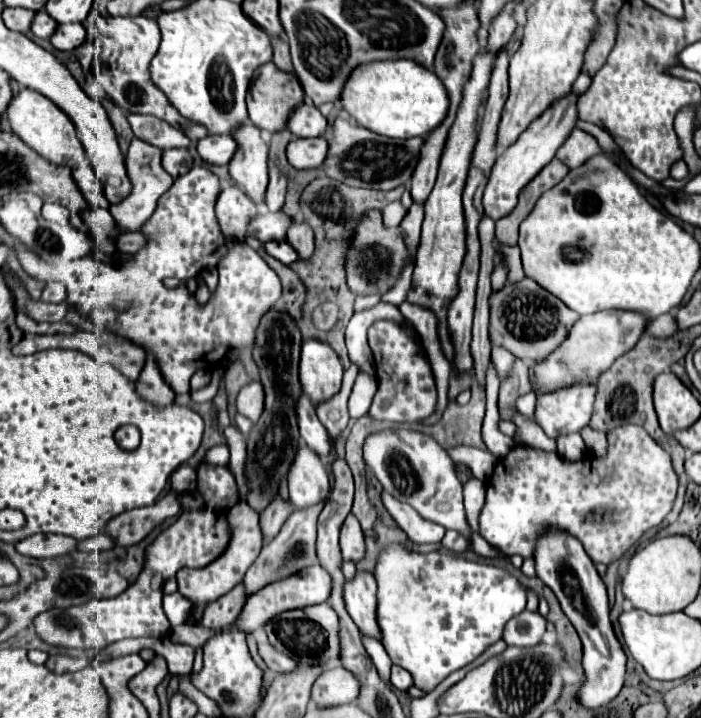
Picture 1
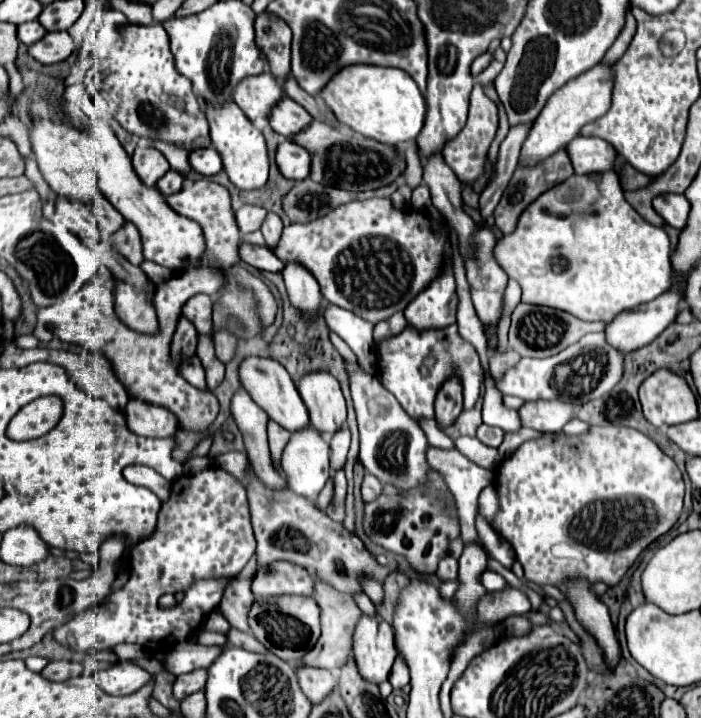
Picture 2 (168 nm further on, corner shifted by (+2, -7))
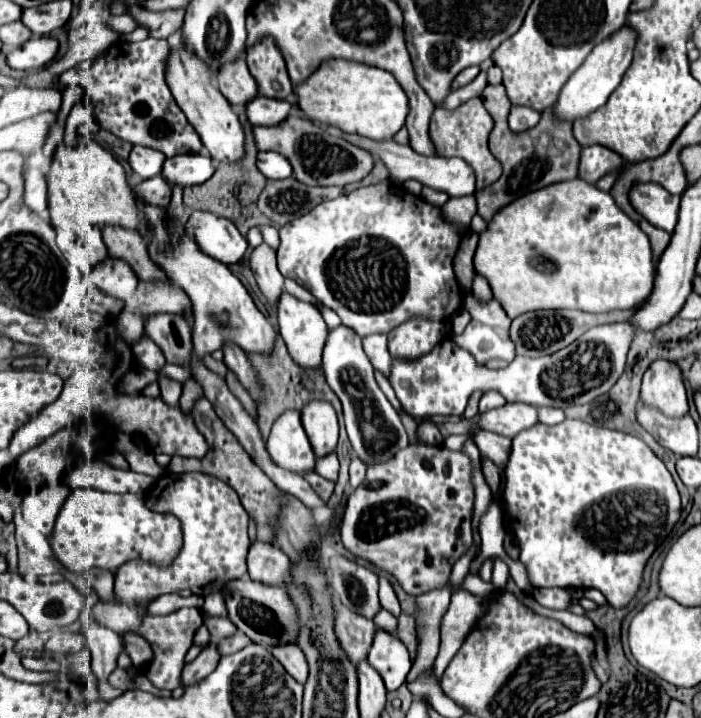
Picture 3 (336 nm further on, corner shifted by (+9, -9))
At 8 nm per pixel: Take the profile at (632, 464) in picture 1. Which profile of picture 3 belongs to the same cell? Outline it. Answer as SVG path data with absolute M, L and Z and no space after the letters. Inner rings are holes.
M571 418L555 426L535 424L513 438L505 468L503 500L507 528L519 540L519 560L527 566L533 586L597 588L613 608L625 608L639 592L647 560L669 536L681 516L681 500L673 476L645 442L625 432Z

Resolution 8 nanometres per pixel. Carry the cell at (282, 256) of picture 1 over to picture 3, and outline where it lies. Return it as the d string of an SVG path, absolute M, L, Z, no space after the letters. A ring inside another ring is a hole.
M193 210L185 222L185 232L193 236L201 252L221 260L223 264L237 264L247 254L247 240L227 218L217 218L211 212Z

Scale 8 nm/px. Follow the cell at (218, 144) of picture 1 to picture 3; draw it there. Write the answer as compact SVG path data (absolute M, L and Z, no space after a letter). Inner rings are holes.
M183 154L183 156L173 156L163 162L161 176L169 180L173 186L195 186L203 184L213 176L213 164L207 154Z

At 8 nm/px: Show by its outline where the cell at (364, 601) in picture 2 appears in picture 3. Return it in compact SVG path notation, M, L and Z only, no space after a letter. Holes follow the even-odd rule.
M377 630L367 660L373 664L373 668L377 668L387 690L397 690L401 684L405 684L405 678L411 670L405 644L385 630Z

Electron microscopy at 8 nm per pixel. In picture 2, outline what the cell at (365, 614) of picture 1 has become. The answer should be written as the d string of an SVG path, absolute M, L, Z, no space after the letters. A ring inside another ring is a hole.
M380 614L360 616L354 630L354 658L366 680L380 684L388 678L396 660L396 648L392 628Z

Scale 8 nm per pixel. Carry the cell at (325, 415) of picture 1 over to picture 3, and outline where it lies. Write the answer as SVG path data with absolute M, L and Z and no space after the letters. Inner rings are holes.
M315 304L317 306L317 310L323 314L323 320L327 322L327 326L329 328L335 328L335 326L339 326L341 324L341 320L339 320L339 316L331 310L331 308L327 308L327 306L321 306L321 304Z

